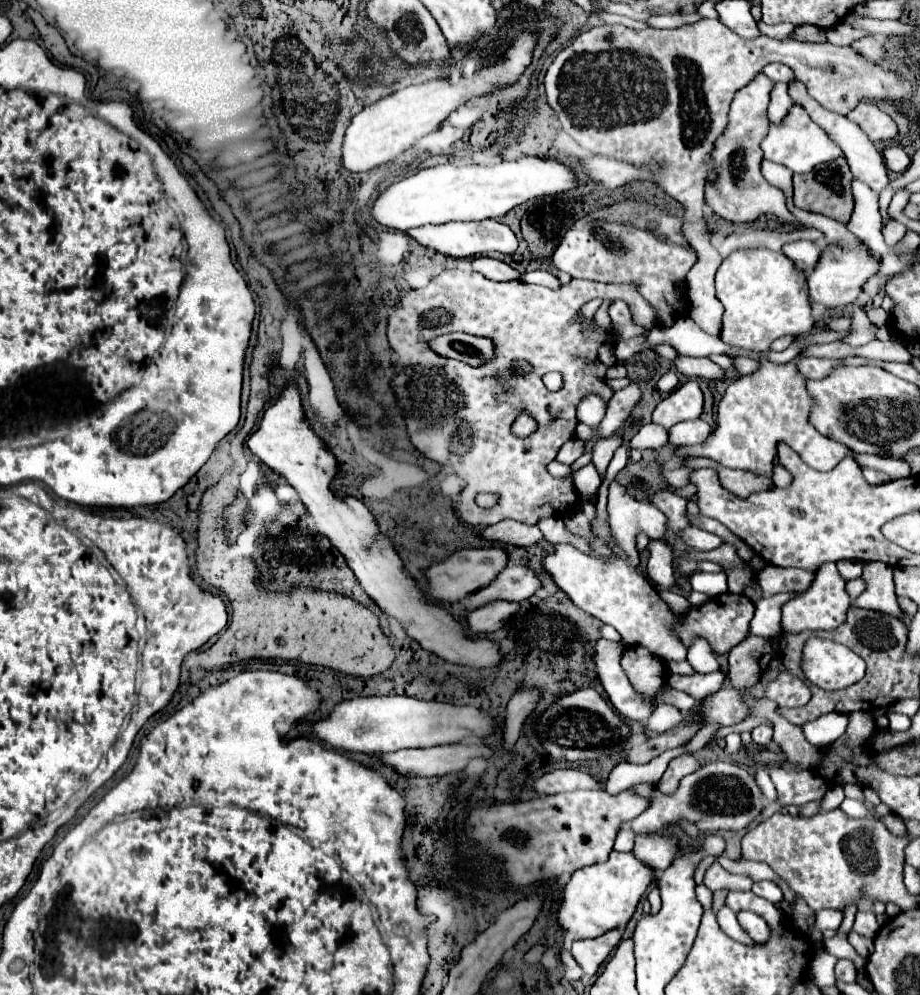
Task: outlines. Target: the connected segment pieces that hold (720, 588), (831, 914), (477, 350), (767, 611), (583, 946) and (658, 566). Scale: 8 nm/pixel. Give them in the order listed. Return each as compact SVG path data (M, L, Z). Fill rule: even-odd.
M695 572L691 576L691 586L695 592L703 592L713 598L727 592L727 576L723 572Z
M821 910L821 912L817 912L817 916L815 916L815 930L817 930L817 932L837 930L839 924L841 924L841 920L843 920L843 914L841 914L841 912Z
M459 334L457 338L457 354L441 354L445 358L461 360L469 366L481 366L495 358L495 344L491 338Z
M799 592L775 594L769 598L757 600L755 602L755 616L753 616L751 628L749 628L749 636L763 636L763 638L781 636L781 628L779 628L781 614L777 614L777 608L795 596L799 596Z
M611 930L599 938L573 942L571 954L577 960L577 964L581 966L585 978L591 978L597 972L601 962L609 956L609 952L617 946L619 940L621 940L621 930Z
M661 540L649 542L649 562L647 562L645 574L651 582L655 582L657 590L671 590L675 586L673 552Z

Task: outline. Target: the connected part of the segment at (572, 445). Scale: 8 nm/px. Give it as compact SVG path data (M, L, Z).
M569 440L557 454L557 462L561 464L569 464L569 462L575 462L583 452L583 442L581 440Z

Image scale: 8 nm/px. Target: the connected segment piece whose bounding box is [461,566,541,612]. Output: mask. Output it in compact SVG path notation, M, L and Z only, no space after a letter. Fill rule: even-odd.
M507 566L489 586L475 590L461 604L467 608L467 612L471 612L471 610L477 610L495 600L521 602L521 600L529 598L539 586L541 586L541 582L537 580L533 570L529 570L525 566Z

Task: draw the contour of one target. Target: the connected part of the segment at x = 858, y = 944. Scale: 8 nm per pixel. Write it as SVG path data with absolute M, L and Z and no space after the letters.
M851 931L849 933L849 942L851 942L851 946L853 946L861 956L865 956L865 958L869 956L869 952L874 951L873 940L865 936L861 936L861 934L857 934L857 932Z

